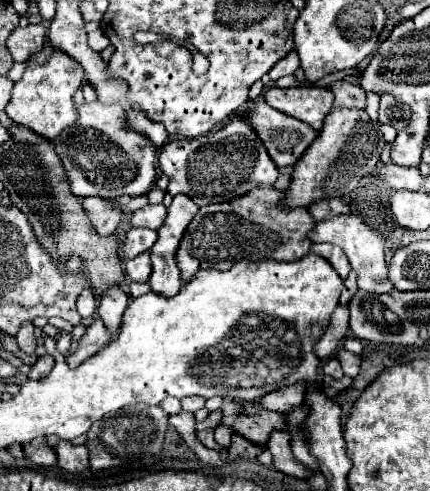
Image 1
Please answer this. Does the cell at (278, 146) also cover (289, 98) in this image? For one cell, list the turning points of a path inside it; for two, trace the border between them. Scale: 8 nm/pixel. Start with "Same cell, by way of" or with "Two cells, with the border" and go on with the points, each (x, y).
Two cells, with the border (262, 100), (267, 105), (277, 109), (277, 111), (304, 121), (318, 132)

